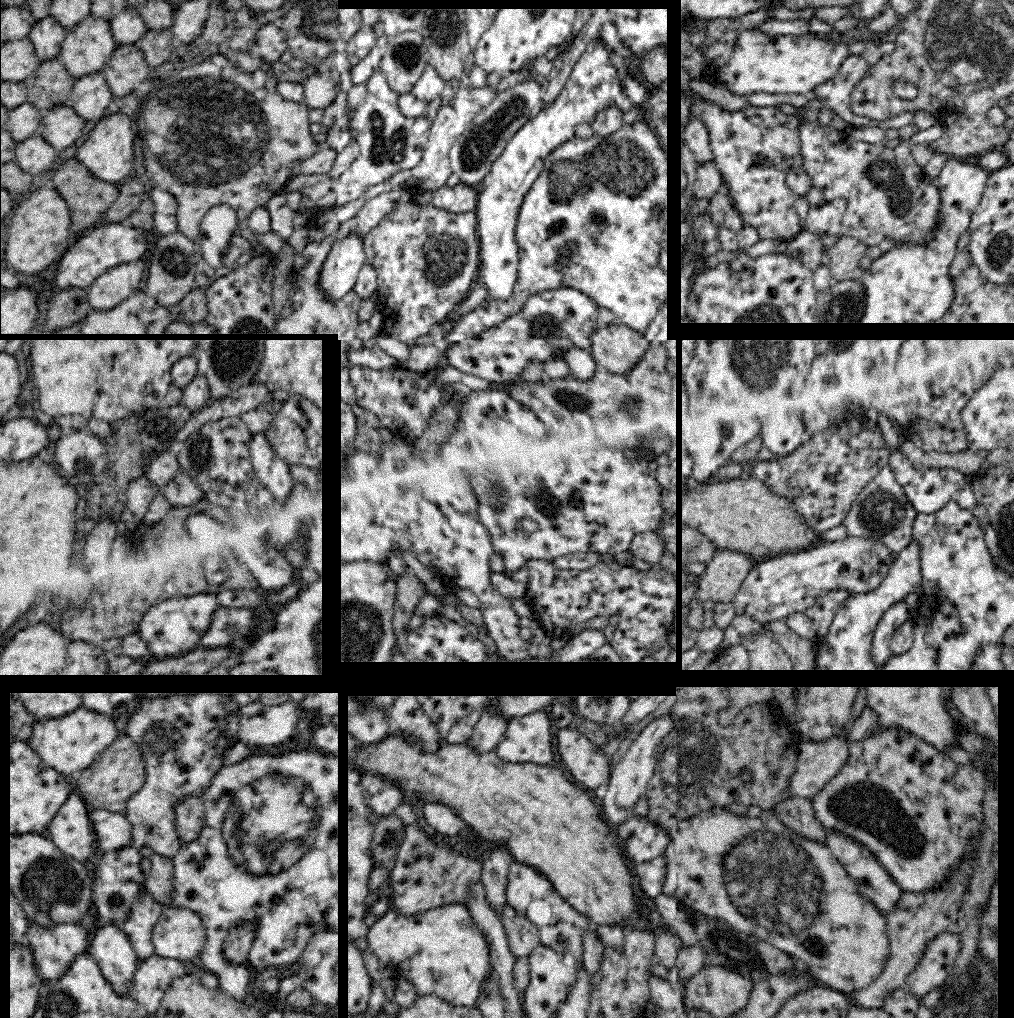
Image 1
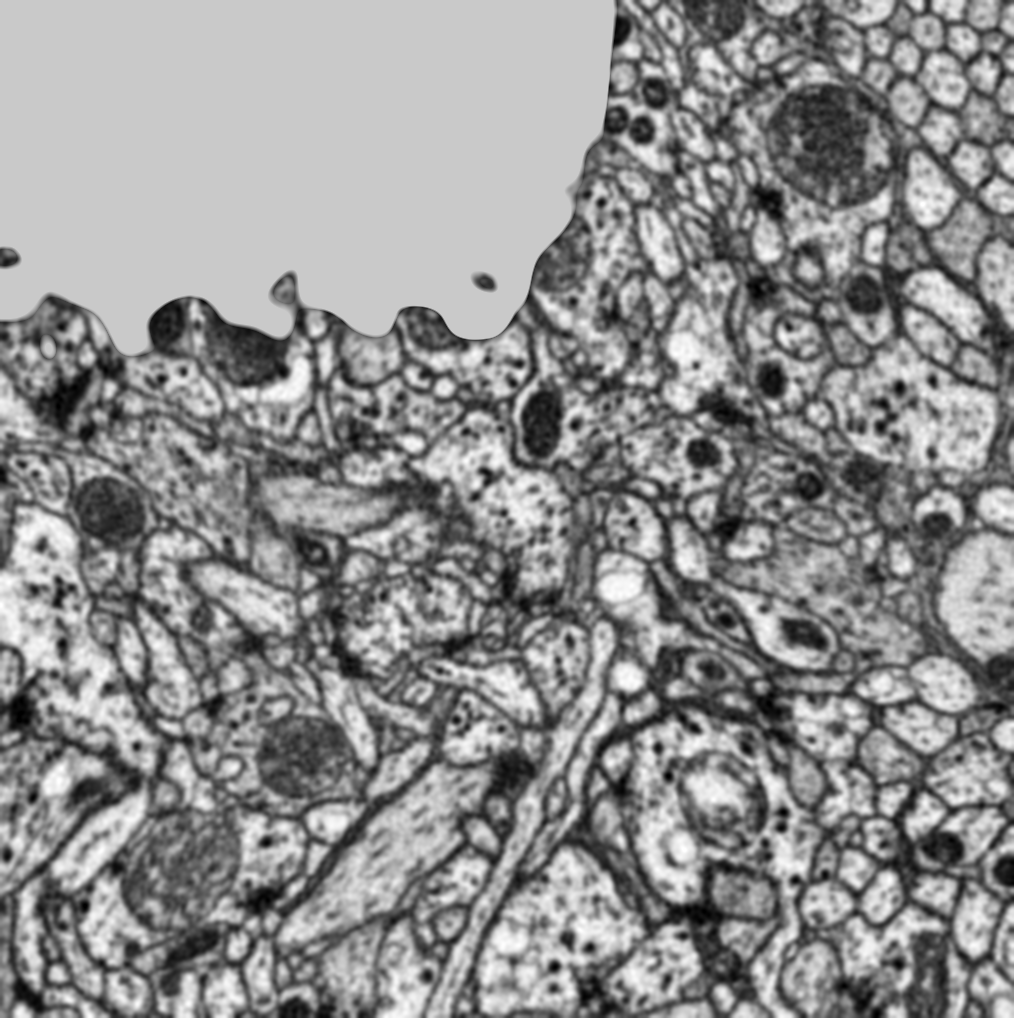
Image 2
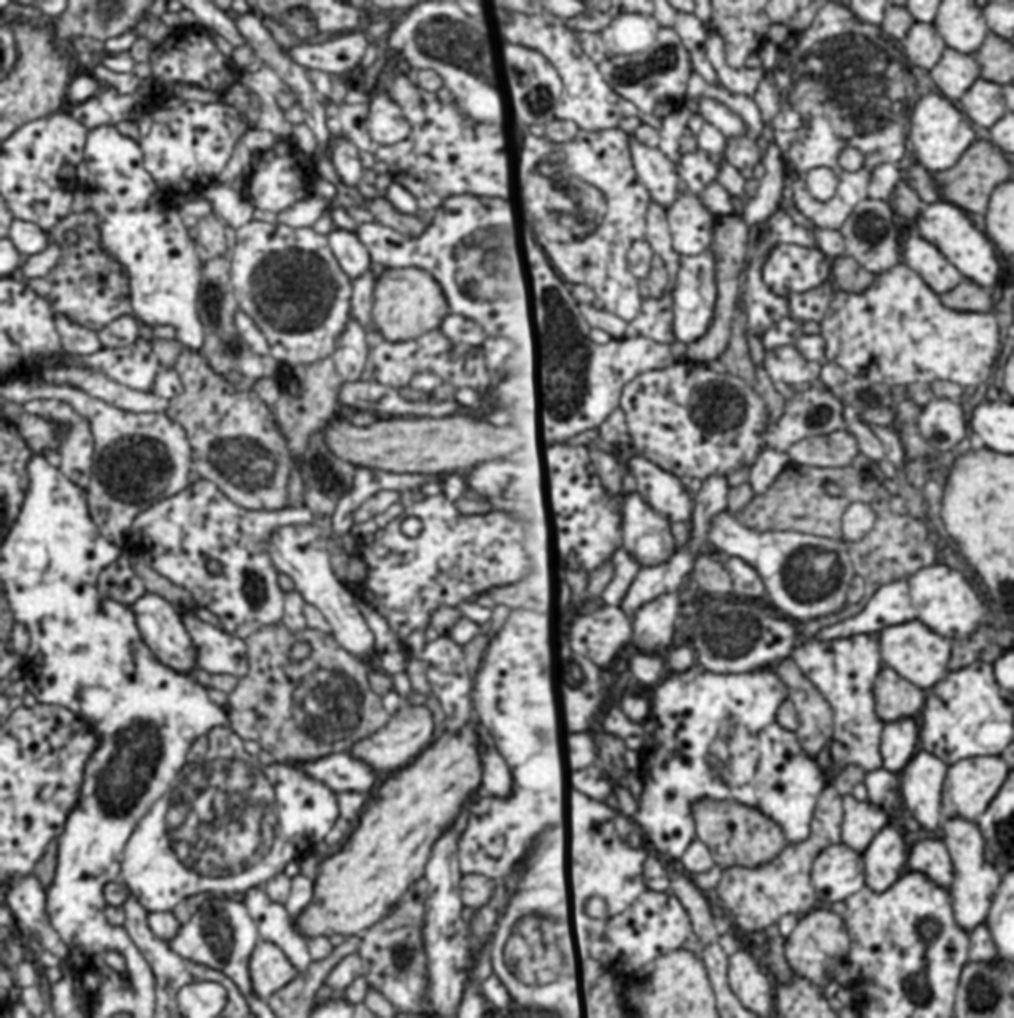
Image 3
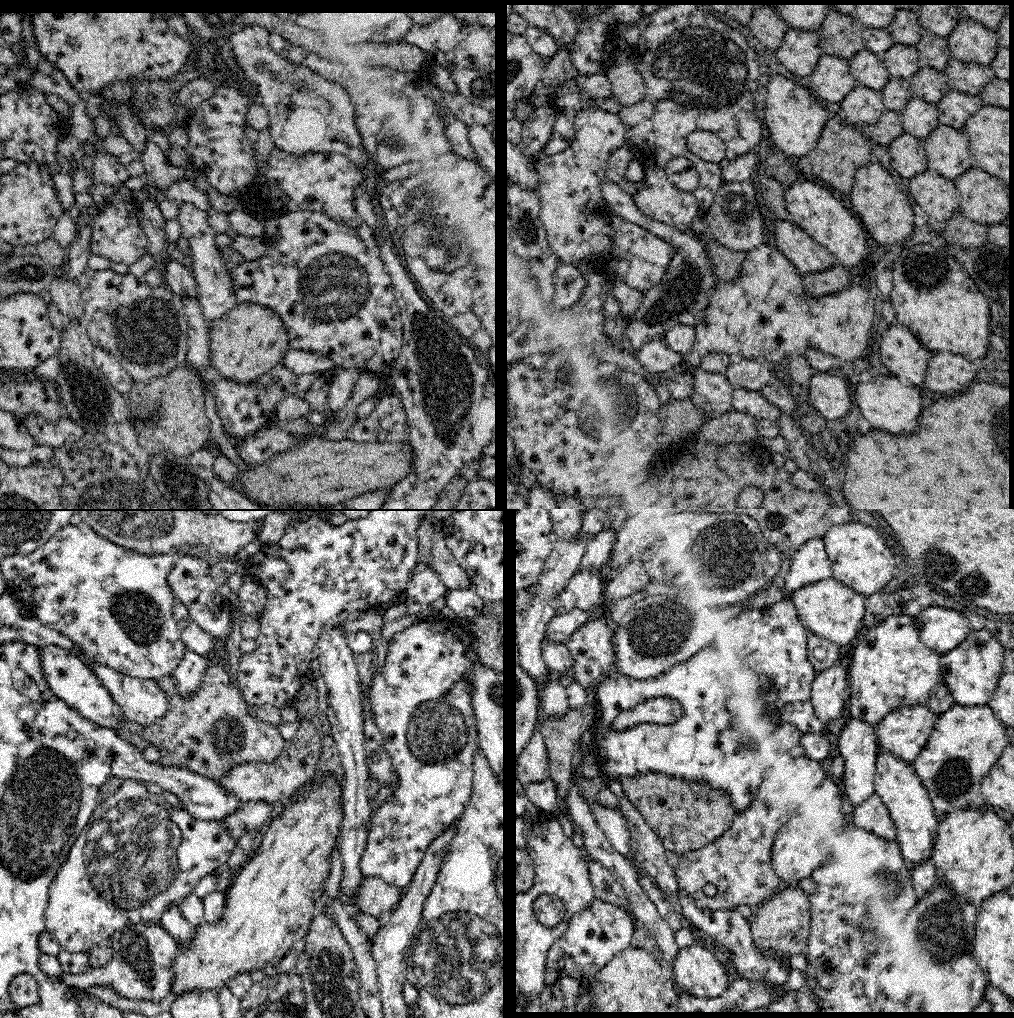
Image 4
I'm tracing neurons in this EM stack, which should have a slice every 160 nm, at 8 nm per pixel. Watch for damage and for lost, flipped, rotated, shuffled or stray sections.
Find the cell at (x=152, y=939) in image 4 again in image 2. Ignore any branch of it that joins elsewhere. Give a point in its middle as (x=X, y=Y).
(x=176, y=993)

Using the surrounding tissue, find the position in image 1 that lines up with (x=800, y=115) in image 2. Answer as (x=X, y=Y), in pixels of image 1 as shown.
(x=234, y=105)

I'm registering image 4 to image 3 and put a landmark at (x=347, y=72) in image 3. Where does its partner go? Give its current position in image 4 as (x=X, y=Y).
(x=173, y=112)

